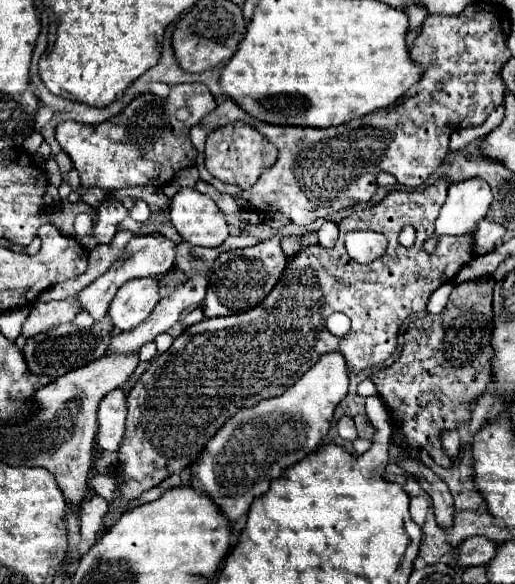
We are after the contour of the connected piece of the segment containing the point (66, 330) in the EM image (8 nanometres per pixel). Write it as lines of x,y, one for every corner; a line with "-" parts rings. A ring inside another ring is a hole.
108,315
100,323
92,325
90,329
80,329
74,323
66,323
66,325
54,327
48,333
40,333
40,335
34,335
34,337
26,339
26,345
22,349
24,359
26,359
28,369
32,373
48,375
52,379
58,379
60,375
64,375
68,371
74,371
76,367
82,367
84,363
90,363
92,359
98,359
100,355
104,355
110,341
112,341
110,331
112,331
112,321
110,321

